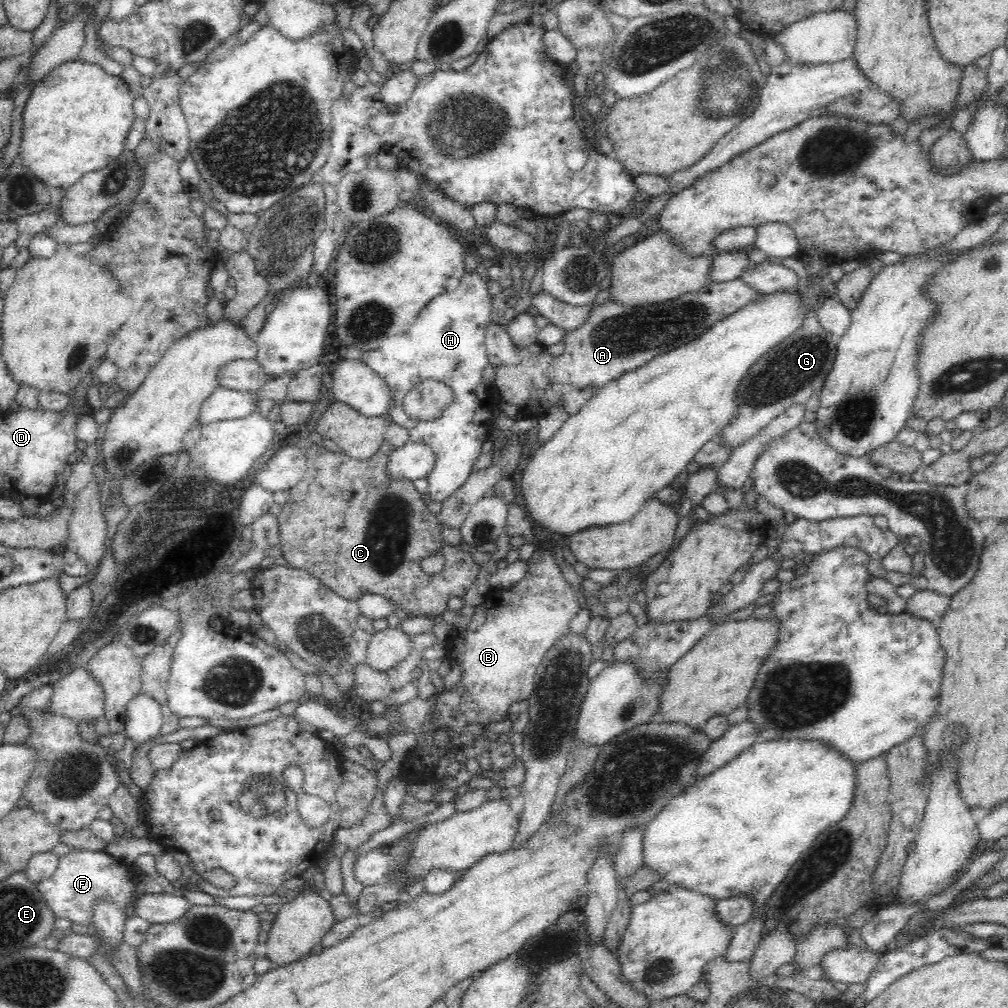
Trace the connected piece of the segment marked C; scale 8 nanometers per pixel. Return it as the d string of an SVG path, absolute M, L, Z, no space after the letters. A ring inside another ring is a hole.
M388 443L382 444L382 447L378 449L378 452L366 460L356 460L350 458L344 453L332 453L324 449L322 444L315 444L309 447L305 453L307 458L307 469L304 476L298 484L295 484L292 488L289 488L288 498L286 504L282 507L282 512L277 515L279 529L280 529L280 547L283 552L283 557L286 559L286 564L292 568L299 568L308 571L312 576L319 578L322 584L325 584L328 588L331 588L338 596L346 598L348 600L357 599L363 594L380 594L392 602L392 605L396 605L398 609L404 609L405 614L410 613L411 616L426 616L427 614L441 615L442 612L448 609L448 600L454 596L464 597L466 592L478 576L479 564L476 564L472 560L472 555L466 551L463 551L459 546L448 544L442 535L440 535L441 525L440 520L437 519L437 515L430 512L422 500L422 494L420 494L414 483L411 480L394 480L387 475L387 462L392 454L392 451L396 449L390 447ZM439 551L445 558L444 568L436 574L427 574L422 571L420 562L430 556L432 552Z

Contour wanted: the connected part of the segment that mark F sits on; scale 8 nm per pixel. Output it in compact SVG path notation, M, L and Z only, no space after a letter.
M72 849L59 859L52 877L38 883L38 889L56 917L88 925L93 920L97 901L114 901L122 911L130 913L132 902L137 897L135 888L138 881L139 877L132 869L130 871L130 868L105 851Z

